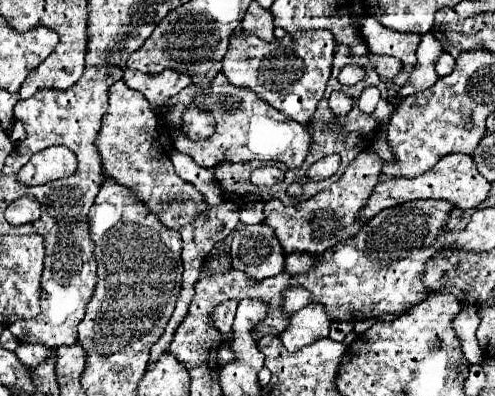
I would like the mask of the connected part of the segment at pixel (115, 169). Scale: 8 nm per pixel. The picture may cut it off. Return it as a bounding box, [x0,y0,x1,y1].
[97,81,209,231]

